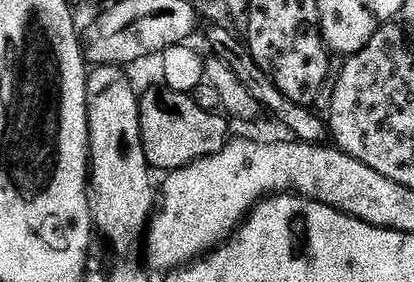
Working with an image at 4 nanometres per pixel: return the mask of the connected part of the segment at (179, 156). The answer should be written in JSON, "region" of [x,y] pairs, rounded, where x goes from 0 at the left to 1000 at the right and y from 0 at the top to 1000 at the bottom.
{"region":[[[403,305],[367,312],[336,344],[338,500],[360,585],[370,599],[423,603],[447,596],[471,567],[527,546],[556,493],[553,429],[522,397],[481,387],[461,337],[413,326]]]}

